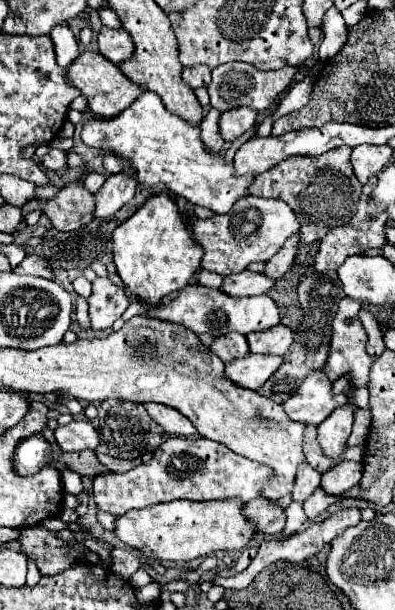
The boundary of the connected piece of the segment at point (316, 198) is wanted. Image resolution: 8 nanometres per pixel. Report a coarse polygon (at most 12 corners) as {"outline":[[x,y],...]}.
{"outline":[[351,147],[289,157],[251,195],[281,197],[301,241],[323,239],[357,209]]}

